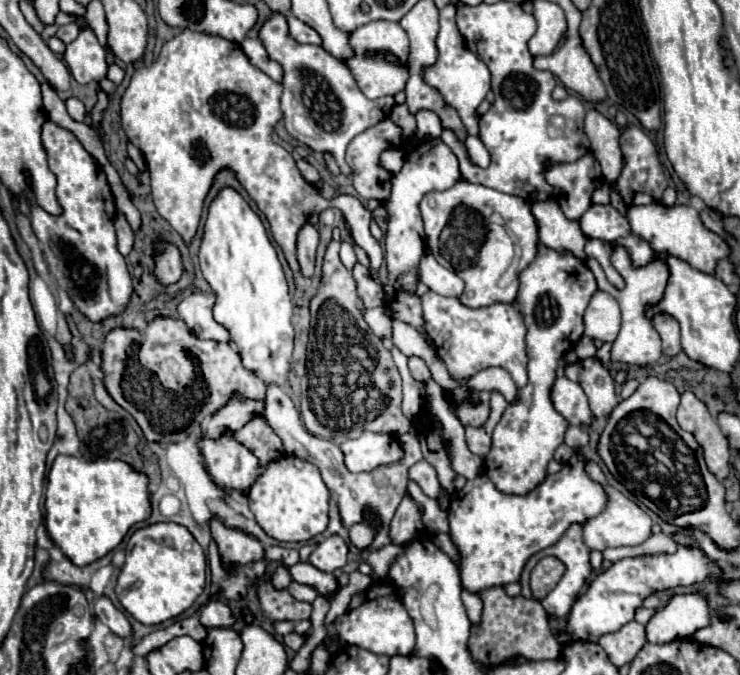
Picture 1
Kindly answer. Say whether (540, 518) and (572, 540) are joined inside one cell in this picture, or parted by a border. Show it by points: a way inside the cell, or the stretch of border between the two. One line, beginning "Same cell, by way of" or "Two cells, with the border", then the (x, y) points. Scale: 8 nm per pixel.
Two cells, with the border (522, 572), (528, 560), (534, 554), (538, 554), (538, 552), (551, 548), (555, 543), (558, 543), (570, 526), (573, 526), (575, 523), (583, 525)

